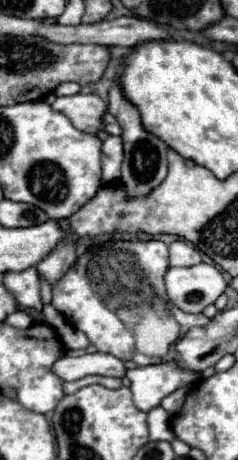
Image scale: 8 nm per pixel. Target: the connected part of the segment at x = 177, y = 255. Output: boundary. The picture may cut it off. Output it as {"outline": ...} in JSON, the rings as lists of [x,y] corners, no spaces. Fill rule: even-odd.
{"outline":[[[173,241],[169,243],[169,265],[173,267],[191,267],[201,263],[201,251],[185,241]]]}

